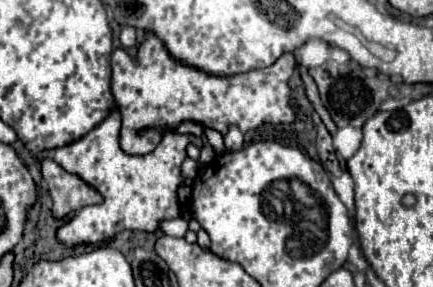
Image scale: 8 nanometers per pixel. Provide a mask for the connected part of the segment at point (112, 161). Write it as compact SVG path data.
M118 110L110 112L94 130L90 130L80 140L42 152L40 158L52 156L64 170L76 174L86 184L92 184L104 196L104 202L98 206L86 206L78 210L70 222L58 230L58 240L66 246L74 244L98 244L110 240L120 230L142 230L156 232L162 222L180 218L178 188L182 186L182 162L188 158L186 148L190 138L186 134L168 132L162 136L154 152L146 156L126 156L118 146L121 129L121 115Z

